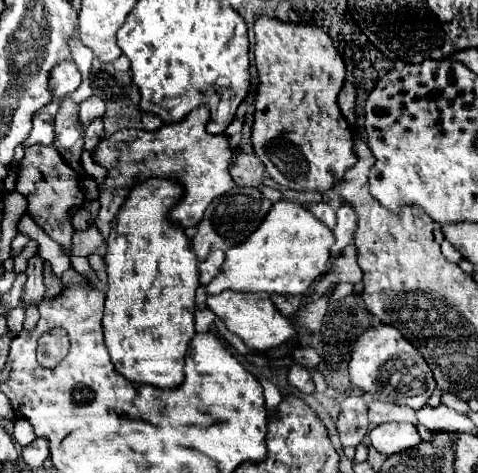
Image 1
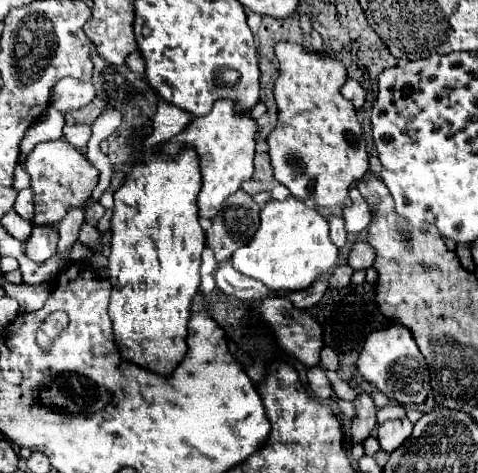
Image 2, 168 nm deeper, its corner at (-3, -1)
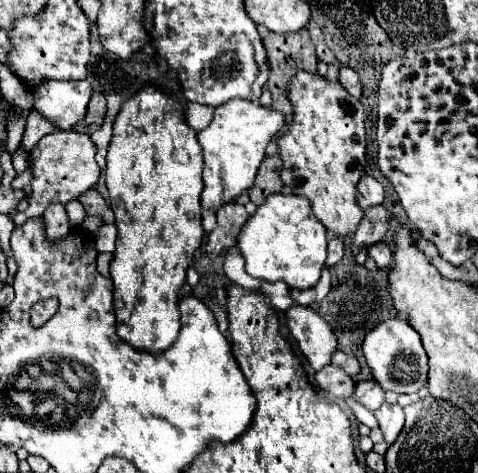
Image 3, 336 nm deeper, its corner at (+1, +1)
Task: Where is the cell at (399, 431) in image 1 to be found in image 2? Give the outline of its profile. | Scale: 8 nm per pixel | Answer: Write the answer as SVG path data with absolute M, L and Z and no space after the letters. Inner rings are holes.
M407 417L381 423L379 431L377 431L377 439L379 439L381 449L387 453L393 453L399 445L403 445L407 441L407 437L411 435L411 429L413 429L413 425Z

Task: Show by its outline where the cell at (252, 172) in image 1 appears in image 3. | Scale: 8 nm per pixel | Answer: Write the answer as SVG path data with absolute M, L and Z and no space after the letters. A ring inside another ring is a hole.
M267 155L265 161L261 163L261 169L255 177L255 183L253 187L247 191L249 193L249 199L253 205L263 205L267 195L271 193L281 193L283 191L283 181L279 177L281 173L281 167L283 167L283 161L279 155Z

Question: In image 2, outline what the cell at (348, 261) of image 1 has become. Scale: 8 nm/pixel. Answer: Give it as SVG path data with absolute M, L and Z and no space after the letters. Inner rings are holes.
M355 243L351 247L351 253L349 253L349 267L353 267L355 271L357 269L369 269L373 265L373 247L369 247L369 243Z

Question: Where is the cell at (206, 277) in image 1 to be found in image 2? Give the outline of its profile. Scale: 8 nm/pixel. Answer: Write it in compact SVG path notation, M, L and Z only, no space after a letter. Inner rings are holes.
M231 261L219 263L219 267L215 271L215 283L225 295L241 299L241 301L255 301L255 299L265 299L265 297L277 295L275 291L269 291L261 281L249 279L249 277L241 275L239 271L235 271Z

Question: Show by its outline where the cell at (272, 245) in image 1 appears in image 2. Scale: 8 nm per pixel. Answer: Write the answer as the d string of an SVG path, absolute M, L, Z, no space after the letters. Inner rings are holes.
M289 197L285 201L269 201L261 211L261 225L255 237L233 253L233 267L273 291L307 289L321 273L329 271L337 261L339 249L329 239L329 223L307 203Z

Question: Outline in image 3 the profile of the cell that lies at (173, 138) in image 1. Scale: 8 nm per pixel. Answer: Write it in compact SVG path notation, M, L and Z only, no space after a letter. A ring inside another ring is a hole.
M245 99L227 101L225 105L215 109L211 125L197 133L199 145L203 149L205 189L201 193L201 205L205 209L219 209L253 185L255 173L265 159L265 147L283 129L283 125L283 113Z

